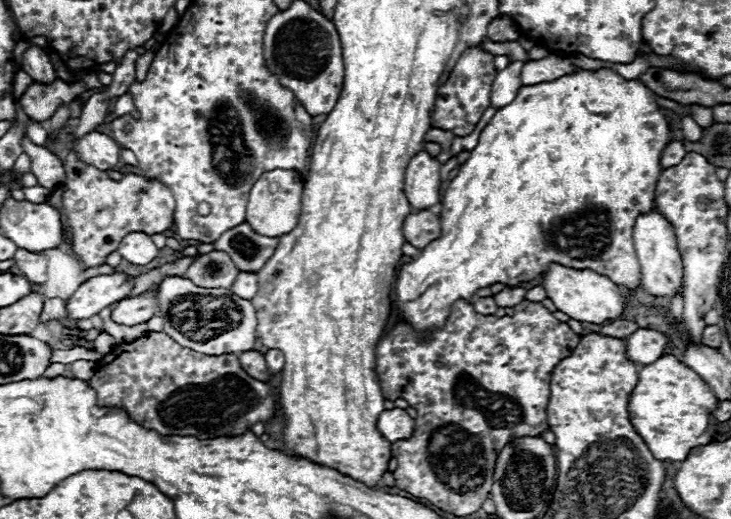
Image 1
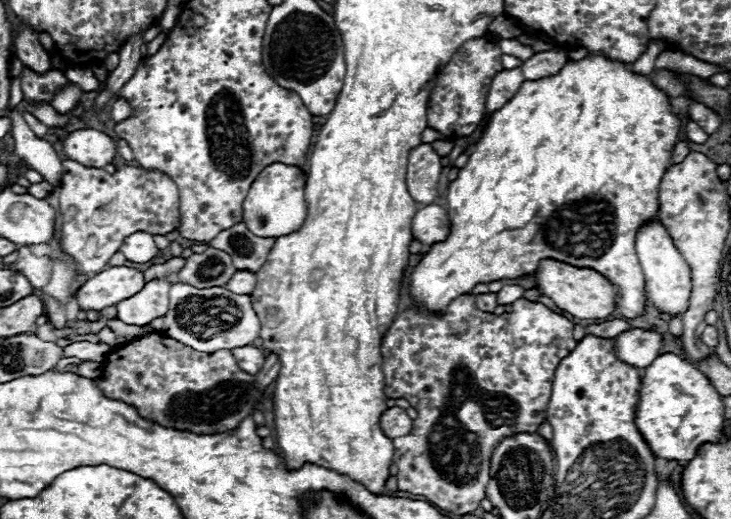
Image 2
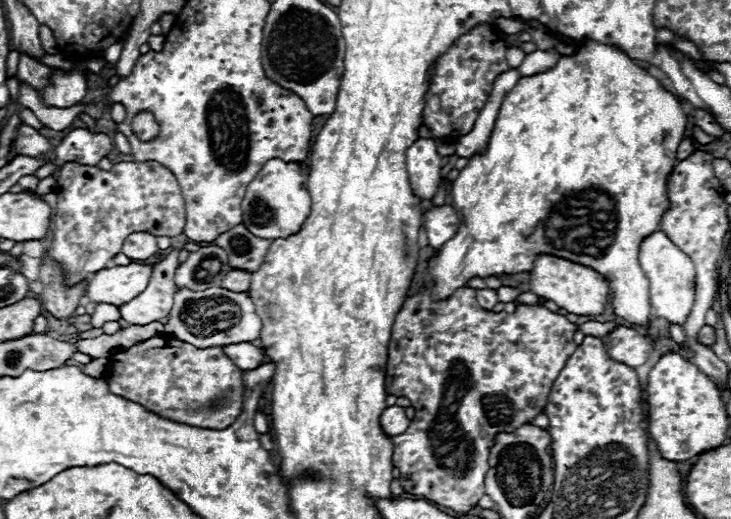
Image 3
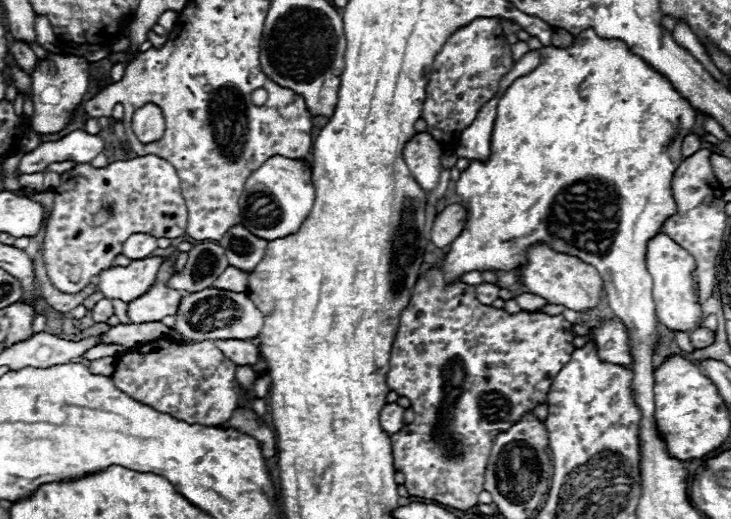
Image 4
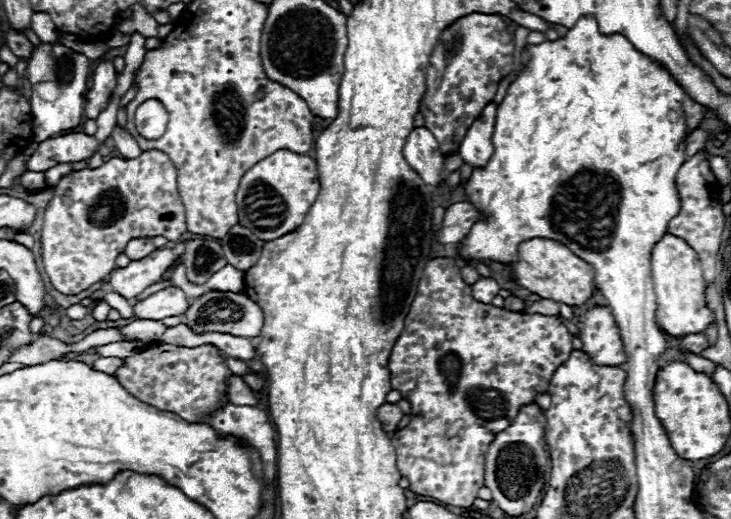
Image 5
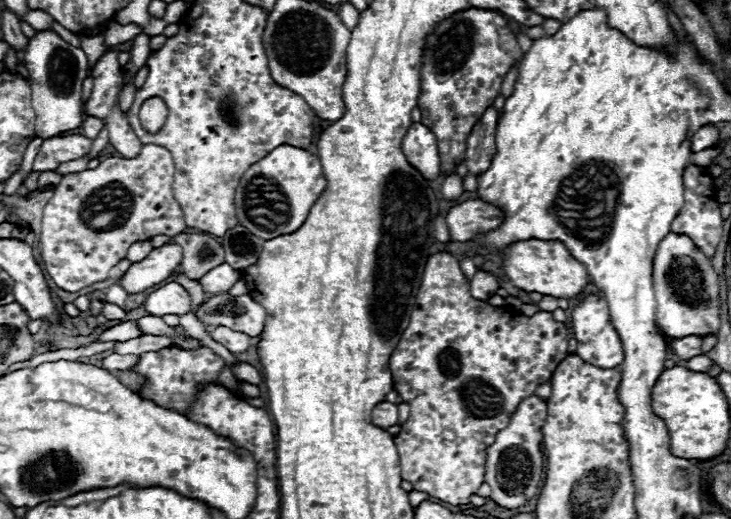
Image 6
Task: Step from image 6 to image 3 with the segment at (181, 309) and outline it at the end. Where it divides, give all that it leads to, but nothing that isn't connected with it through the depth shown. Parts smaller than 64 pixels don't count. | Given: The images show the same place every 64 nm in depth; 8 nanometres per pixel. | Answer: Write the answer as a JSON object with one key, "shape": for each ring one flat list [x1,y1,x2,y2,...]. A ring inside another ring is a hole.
{"shape":[[174,248,162,262,154,266,150,284,142,294,138,294,138,298,132,298,128,304,120,306,120,314,128,324,144,326,150,322,158,322,170,314,176,294,172,278,178,268,178,252,180,250]]}

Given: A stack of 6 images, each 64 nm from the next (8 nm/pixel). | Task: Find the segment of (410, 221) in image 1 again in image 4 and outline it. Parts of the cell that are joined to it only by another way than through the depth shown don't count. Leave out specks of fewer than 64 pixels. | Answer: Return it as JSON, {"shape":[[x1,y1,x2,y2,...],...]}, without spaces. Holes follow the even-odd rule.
{"shape":[[462,204,446,206,436,216,436,222,432,226,432,242,438,248,448,246,450,242,454,242,462,234,462,230,466,226,466,220,468,220,468,210]]}

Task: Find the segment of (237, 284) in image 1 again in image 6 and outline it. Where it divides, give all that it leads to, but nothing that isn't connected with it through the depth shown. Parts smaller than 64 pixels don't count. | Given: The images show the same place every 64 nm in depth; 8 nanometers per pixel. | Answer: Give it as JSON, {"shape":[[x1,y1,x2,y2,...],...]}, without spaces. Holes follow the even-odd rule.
{"shape":[[222,264,222,266,216,266,214,270,206,272,198,282,202,284,202,288,206,292,218,294,218,292,226,292,240,278,240,274,242,274,240,270,234,270,228,264]]}

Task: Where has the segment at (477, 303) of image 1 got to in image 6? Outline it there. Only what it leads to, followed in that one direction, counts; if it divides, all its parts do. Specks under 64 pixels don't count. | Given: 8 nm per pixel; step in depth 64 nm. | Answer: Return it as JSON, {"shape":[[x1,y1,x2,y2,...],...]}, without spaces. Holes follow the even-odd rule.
{"shape":[[478,270,474,274,474,278,470,280,470,294,476,298,476,300,488,300,490,296,496,294,498,290,498,280,496,276,492,276,490,272,486,270]]}

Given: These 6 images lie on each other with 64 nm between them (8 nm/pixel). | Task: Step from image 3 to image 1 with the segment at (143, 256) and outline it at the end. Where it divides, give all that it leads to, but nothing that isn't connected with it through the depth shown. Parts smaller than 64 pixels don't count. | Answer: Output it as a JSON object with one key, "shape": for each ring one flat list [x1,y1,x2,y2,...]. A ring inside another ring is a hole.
{"shape":[[144,232,128,234,120,242,118,252,120,252,120,256,124,260,128,260,130,264,138,264,138,266,148,264,148,262,152,262,158,256,158,248,154,246,152,238,148,234,144,234]]}

